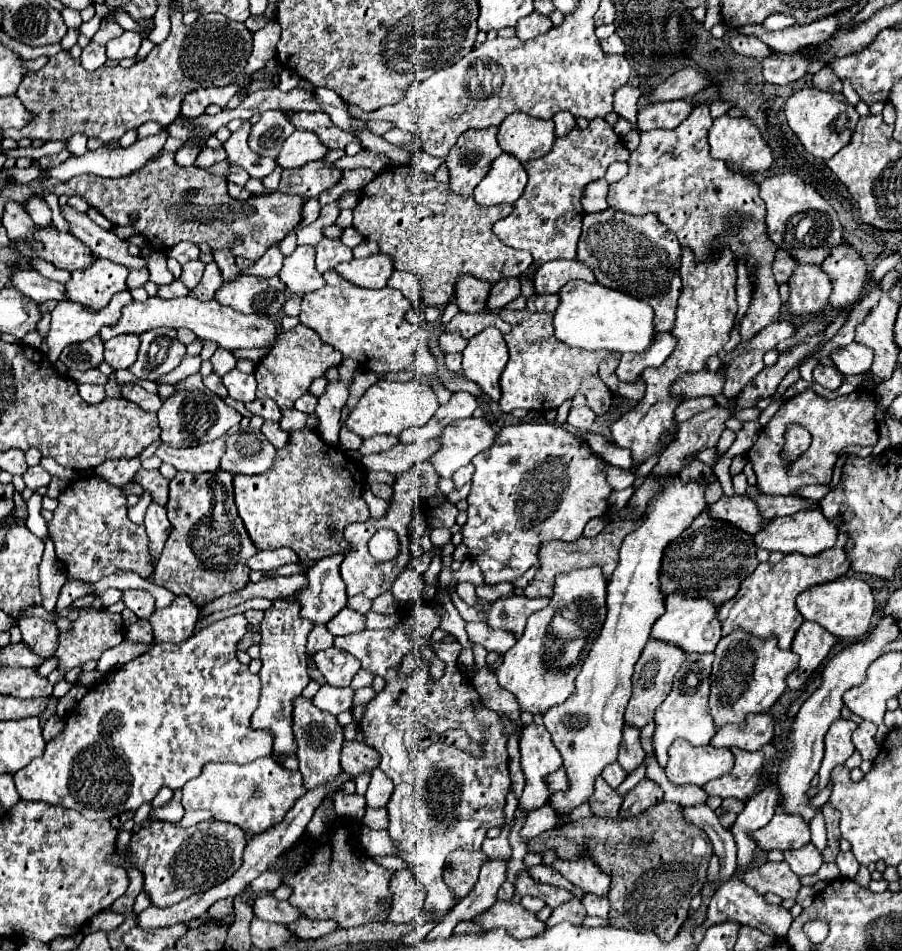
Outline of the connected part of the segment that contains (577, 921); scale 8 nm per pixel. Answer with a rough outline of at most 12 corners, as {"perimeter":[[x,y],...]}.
{"perimeter":[[571,901],[555,907],[547,919],[547,927],[561,921],[581,925],[585,919],[583,903]]}

